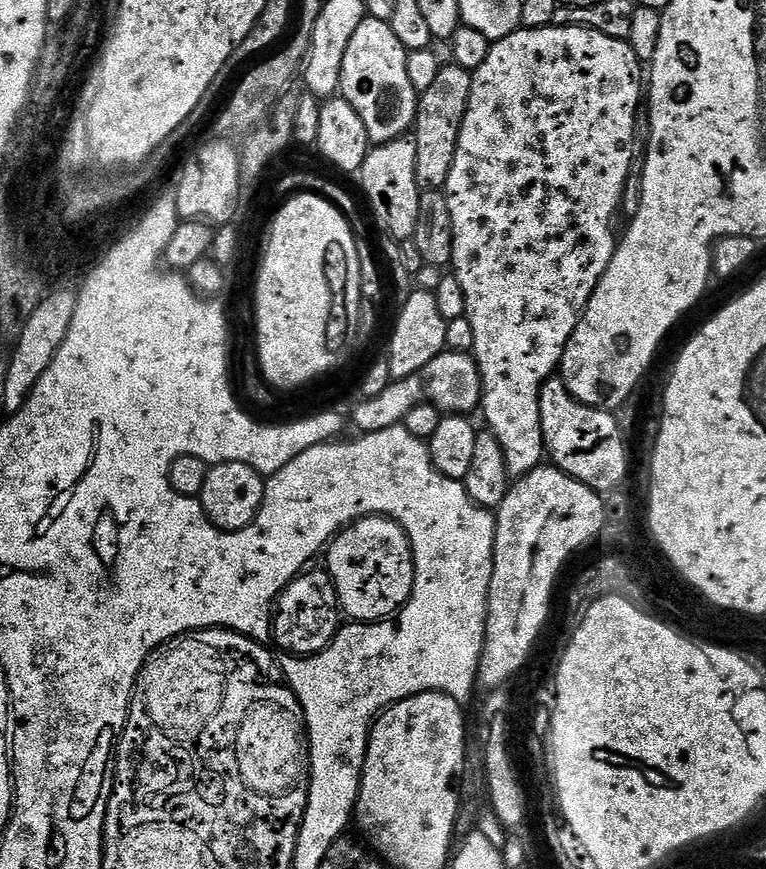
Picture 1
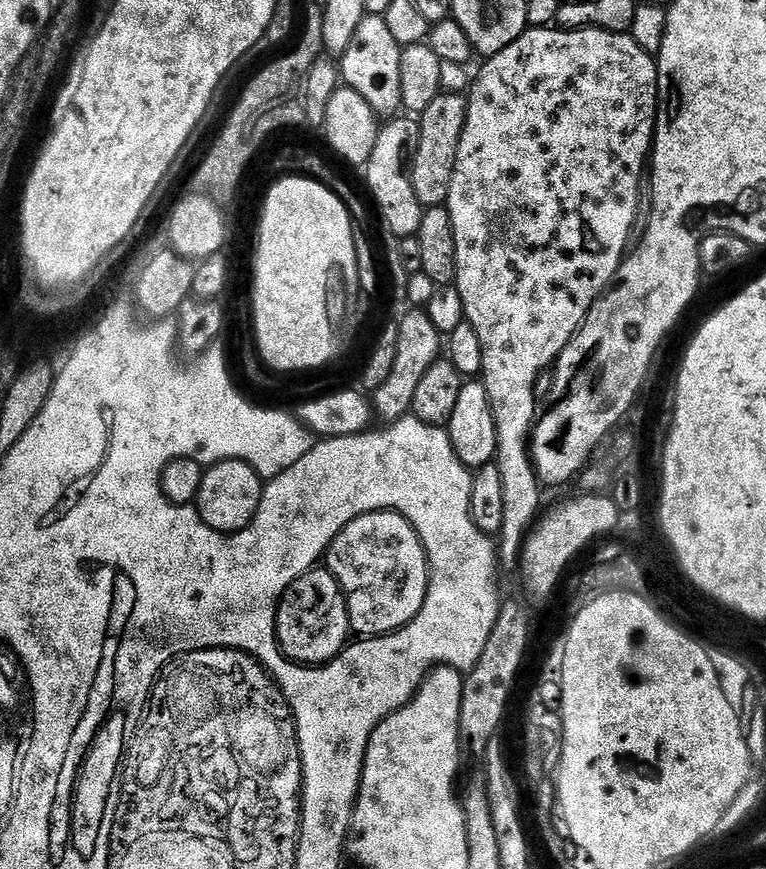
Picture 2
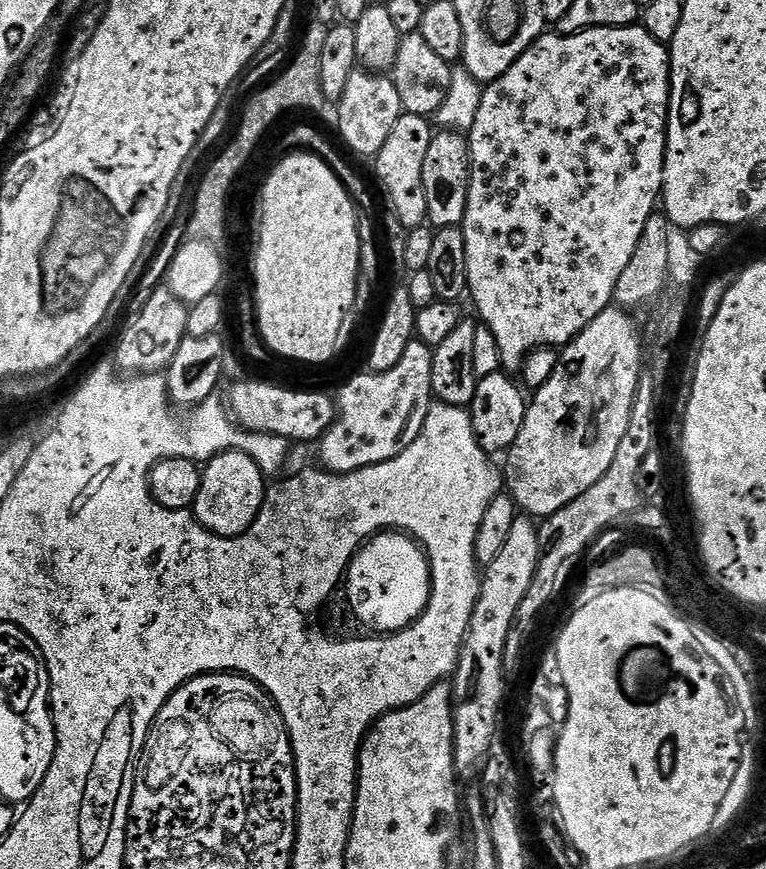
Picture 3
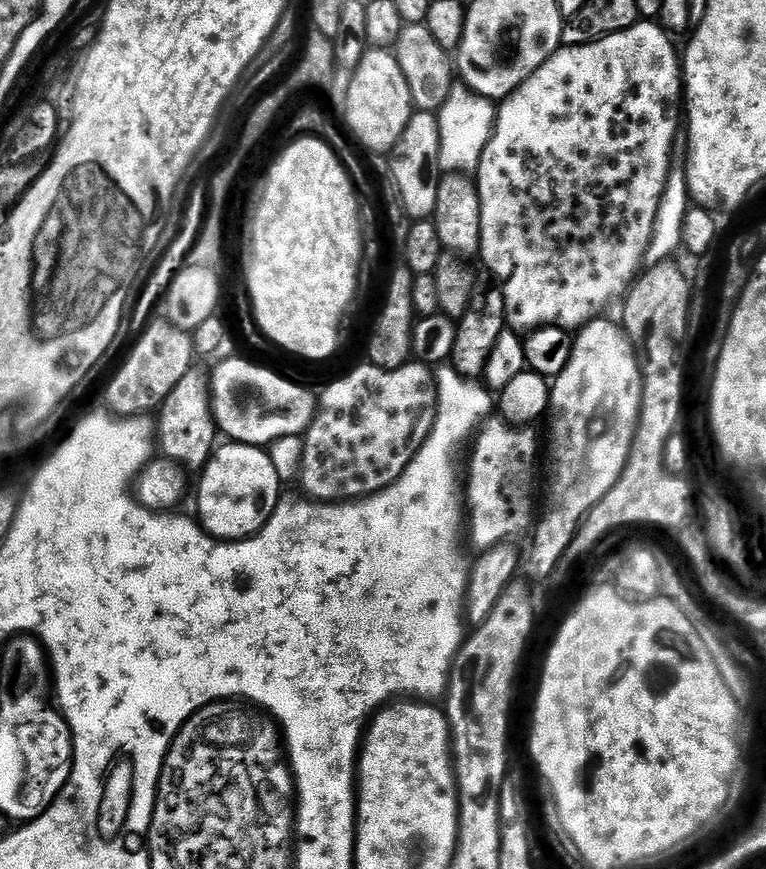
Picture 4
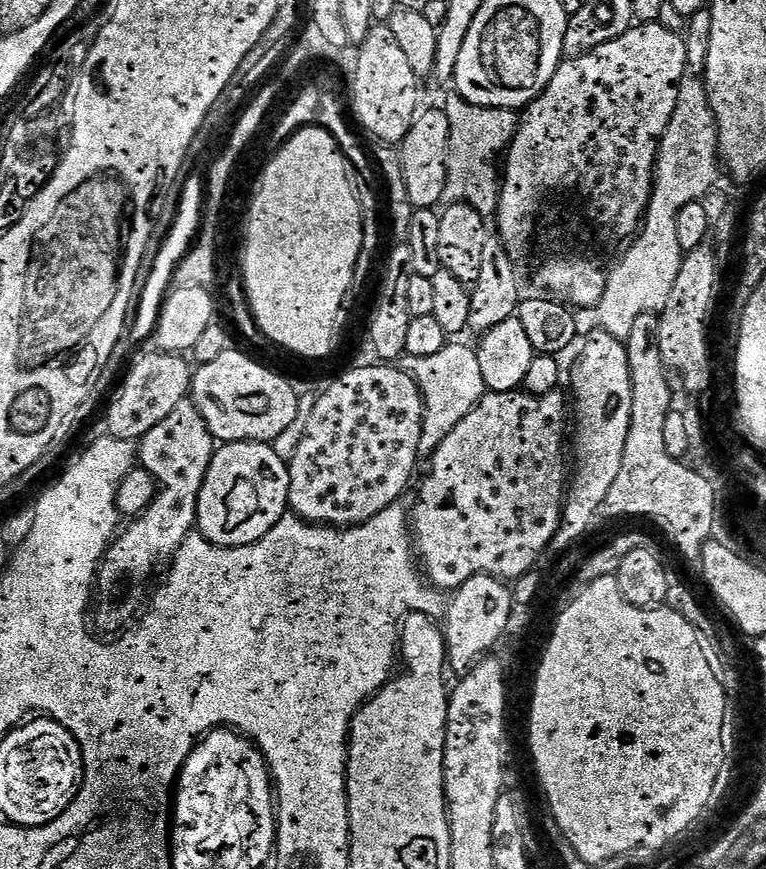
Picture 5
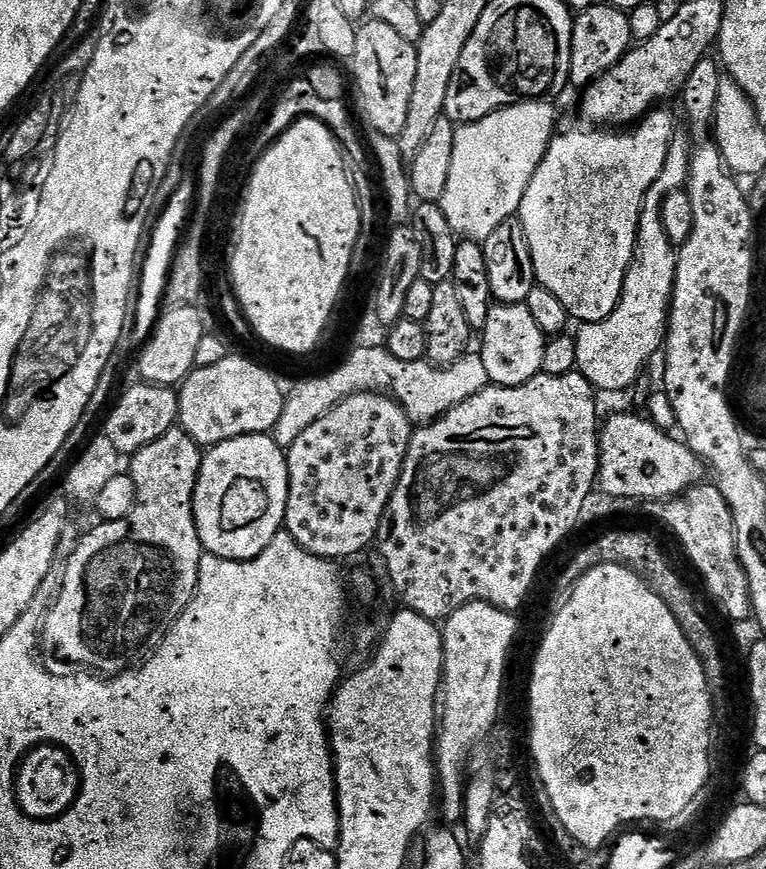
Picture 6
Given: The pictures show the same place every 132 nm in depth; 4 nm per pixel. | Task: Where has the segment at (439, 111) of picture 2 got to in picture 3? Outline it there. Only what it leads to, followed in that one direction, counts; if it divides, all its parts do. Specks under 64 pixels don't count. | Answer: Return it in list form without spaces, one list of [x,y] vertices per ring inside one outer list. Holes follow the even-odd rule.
[[[440,130],[433,135],[430,150],[426,150],[426,163],[422,165],[422,186],[426,190],[427,223],[433,229],[459,228],[464,223],[468,205],[468,186],[472,182],[472,156],[468,152],[468,137],[460,130]]]

